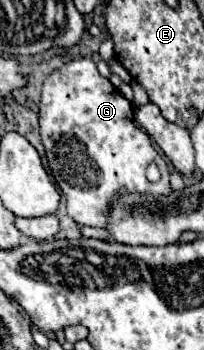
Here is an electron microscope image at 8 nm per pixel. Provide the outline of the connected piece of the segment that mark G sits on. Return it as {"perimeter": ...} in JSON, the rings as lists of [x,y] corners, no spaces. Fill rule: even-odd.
{"perimeter":[[[90,58],[66,62],[44,82],[40,136],[52,174],[66,196],[66,210],[78,224],[106,228],[110,202],[118,194],[140,192],[168,196],[172,192],[168,166],[152,148],[148,134],[136,128],[132,104],[108,78],[98,74]],[[150,162],[156,162],[162,174],[156,184],[146,178]]]}

